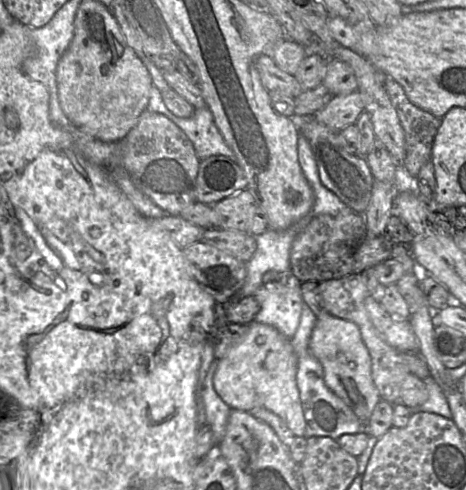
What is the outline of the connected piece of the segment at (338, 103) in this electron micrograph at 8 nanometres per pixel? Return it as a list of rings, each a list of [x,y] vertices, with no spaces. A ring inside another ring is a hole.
[[[356,90],[347,95],[333,96],[325,107],[316,113],[315,118],[331,130],[341,131],[356,123],[363,111],[363,98]]]

